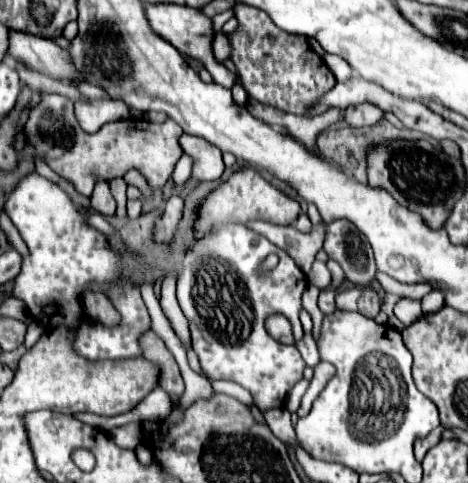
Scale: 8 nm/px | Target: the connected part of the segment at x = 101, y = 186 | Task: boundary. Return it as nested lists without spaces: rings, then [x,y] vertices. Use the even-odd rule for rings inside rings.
[[[98,178],[96,180],[96,186],[94,186],[94,192],[92,192],[92,198],[90,198],[90,204],[94,210],[102,212],[104,216],[114,216],[116,212],[116,202],[110,194],[110,188],[108,188],[108,182]]]

